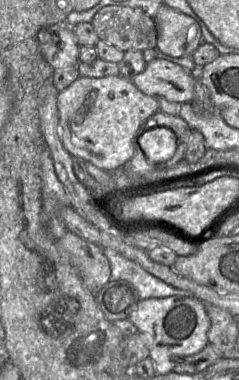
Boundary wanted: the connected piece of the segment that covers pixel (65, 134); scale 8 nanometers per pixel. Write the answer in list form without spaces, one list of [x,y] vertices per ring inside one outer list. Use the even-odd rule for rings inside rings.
[[[79,77],[58,94],[60,137],[72,157],[91,162],[100,169],[121,168],[134,154],[133,138],[151,116],[160,111],[156,97],[142,93],[125,77]]]

